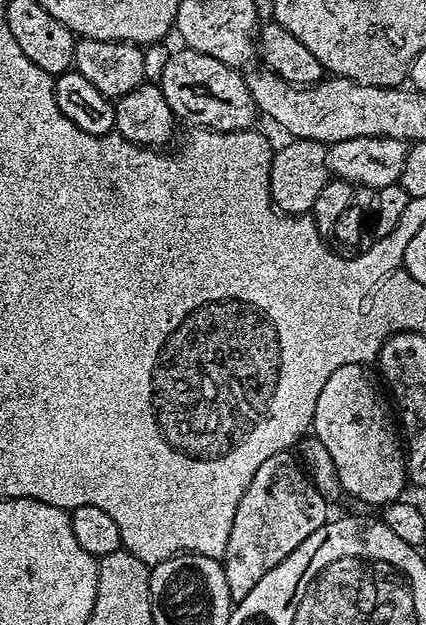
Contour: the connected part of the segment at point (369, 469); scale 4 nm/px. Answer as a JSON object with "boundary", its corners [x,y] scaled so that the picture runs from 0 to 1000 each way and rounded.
{"boundary":[[[812,582],[800,586],[800,592],[782,592],[782,598],[772,598],[772,611],[763,611],[754,632],[744,637],[735,694],[754,707],[754,714],[772,720],[772,733],[782,733],[782,746],[791,749],[791,765],[808,789],[852,806],[897,810],[918,806],[948,792],[946,779],[958,779],[960,774],[955,731],[939,693],[932,690],[930,667],[904,634],[899,642],[899,634],[890,629],[892,616],[871,610],[862,594],[850,582]]]}

